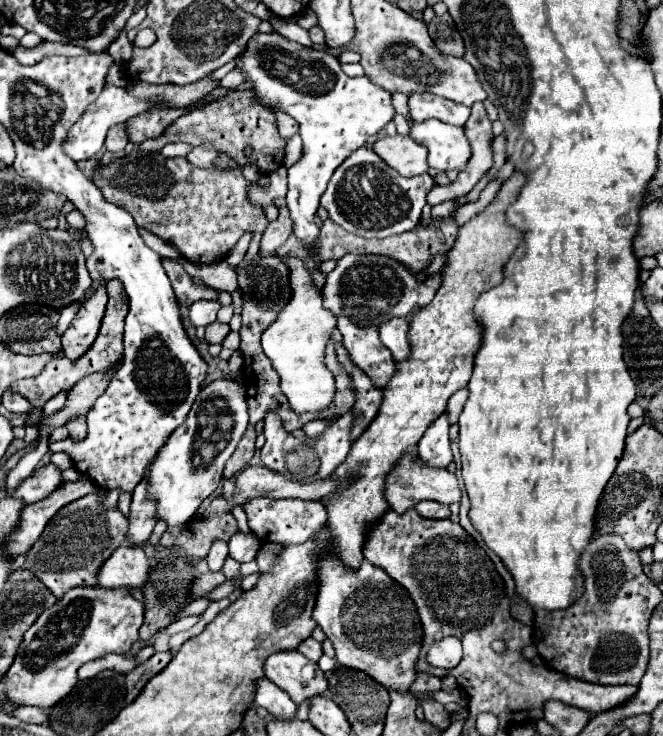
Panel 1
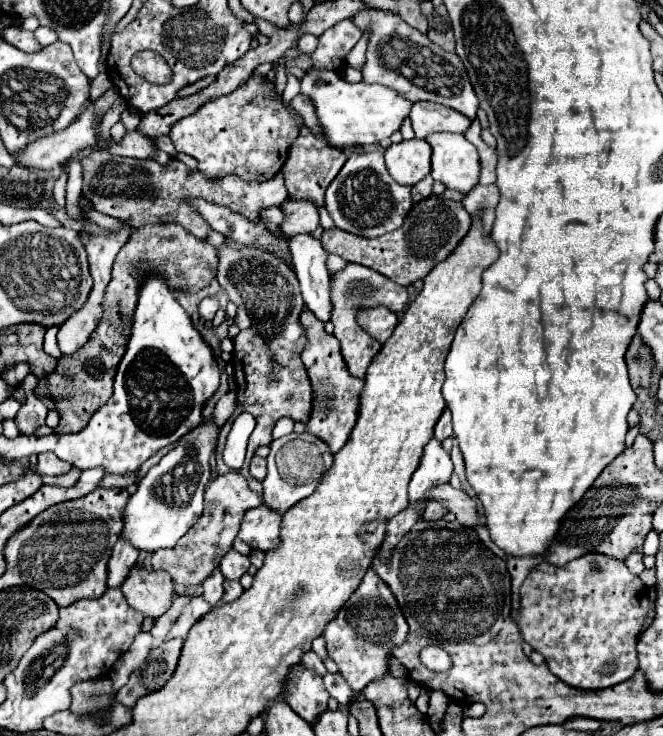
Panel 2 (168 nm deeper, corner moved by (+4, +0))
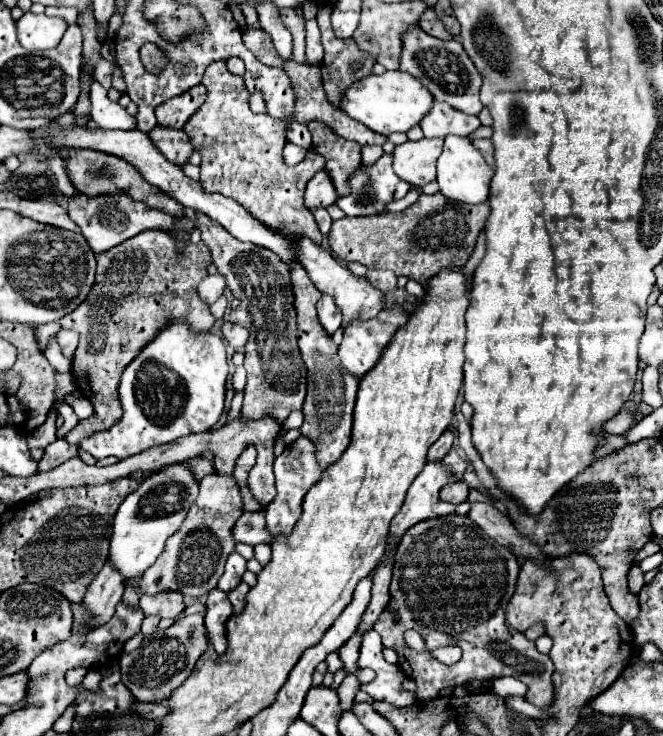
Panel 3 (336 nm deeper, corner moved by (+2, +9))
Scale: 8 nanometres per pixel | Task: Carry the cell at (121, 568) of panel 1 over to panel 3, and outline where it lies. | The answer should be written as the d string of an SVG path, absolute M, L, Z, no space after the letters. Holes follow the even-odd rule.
M168 591L166 595L156 595L156 597L142 595L140 609L144 617L158 615L162 619L178 619L182 615L182 609L186 609L186 605L178 591Z

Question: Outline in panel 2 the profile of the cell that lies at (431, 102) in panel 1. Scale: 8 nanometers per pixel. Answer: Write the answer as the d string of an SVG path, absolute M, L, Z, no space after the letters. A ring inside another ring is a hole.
M414 102L410 110L412 128L416 138L426 138L432 132L460 132L464 134L470 126L470 118L456 112L454 108L436 102Z

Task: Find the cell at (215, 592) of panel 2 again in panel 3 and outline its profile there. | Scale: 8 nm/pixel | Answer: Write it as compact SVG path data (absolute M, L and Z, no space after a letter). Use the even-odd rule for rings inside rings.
M214 589L206 597L206 629L208 639L216 653L226 653L226 621L232 617L232 605L228 601L228 595L222 595L222 591Z

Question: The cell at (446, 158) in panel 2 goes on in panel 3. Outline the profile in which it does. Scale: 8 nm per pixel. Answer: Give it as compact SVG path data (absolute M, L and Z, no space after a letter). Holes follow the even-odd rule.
M448 135L444 141L444 151L436 167L438 167L438 185L444 197L460 201L460 203L470 203L470 205L478 205L488 199L490 181L492 181L494 171L492 167L488 169L488 163L484 161L482 153L466 137Z

